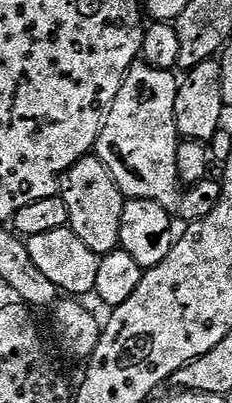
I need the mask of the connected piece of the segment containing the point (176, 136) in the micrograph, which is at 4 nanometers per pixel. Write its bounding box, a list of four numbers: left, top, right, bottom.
[94,62,211,216]

